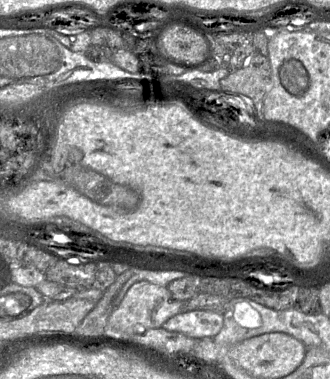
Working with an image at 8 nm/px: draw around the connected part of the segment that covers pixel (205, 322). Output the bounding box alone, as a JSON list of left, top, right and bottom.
[161,310,224,340]

